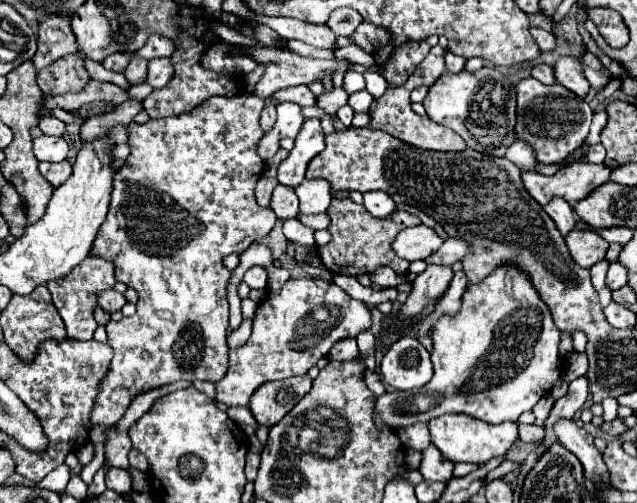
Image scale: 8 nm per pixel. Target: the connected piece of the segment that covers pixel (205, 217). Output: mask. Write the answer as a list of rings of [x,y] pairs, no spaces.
[[[239,94],[235,98],[209,98],[207,102],[195,106],[195,110],[187,112],[187,114],[179,114],[179,116],[171,116],[171,118],[163,118],[163,120],[149,120],[147,124],[137,124],[131,122],[127,126],[129,132],[129,156],[125,160],[125,164],[115,172],[113,178],[113,192],[111,192],[111,206],[109,206],[109,214],[103,222],[103,226],[99,228],[99,234],[91,246],[89,256],[95,258],[103,258],[107,262],[111,262],[115,266],[115,278],[117,282],[127,284],[127,288],[133,288],[139,294],[137,300],[137,312],[131,318],[123,318],[119,322],[111,320],[105,328],[107,328],[107,342],[111,344],[111,348],[115,350],[115,356],[111,360],[109,372],[105,374],[103,382],[99,384],[99,394],[95,398],[95,406],[91,410],[91,424],[93,426],[113,426],[117,424],[117,420],[123,418],[123,414],[127,412],[127,408],[131,406],[133,398],[141,392],[177,382],[177,380],[209,380],[209,382],[219,382],[225,372],[227,372],[227,326],[229,326],[229,302],[227,302],[227,282],[231,278],[231,270],[225,268],[223,258],[229,256],[231,252],[243,252],[249,244],[261,240],[263,236],[267,236],[271,232],[271,228],[275,226],[277,218],[275,212],[271,208],[261,208],[255,200],[255,182],[259,180],[259,176],[263,176],[265,170],[265,162],[259,158],[257,154],[257,142],[259,138],[263,138],[263,130],[259,126],[259,114],[263,110],[265,102],[253,94]]]

